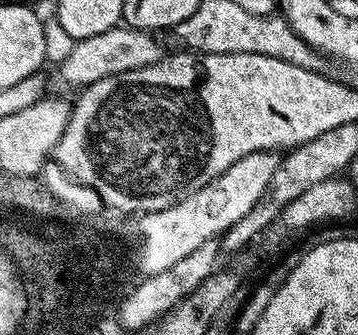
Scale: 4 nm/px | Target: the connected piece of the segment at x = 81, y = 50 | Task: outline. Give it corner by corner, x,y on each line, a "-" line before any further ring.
117,27
110,31
102,31
102,35
90,35
79,38
73,51
58,65
60,77
68,85
87,87
98,83
98,79
106,79
110,75
118,75
122,71
134,71
138,67
146,67
150,63
158,63
165,56
166,49
160,46
159,36
147,29

